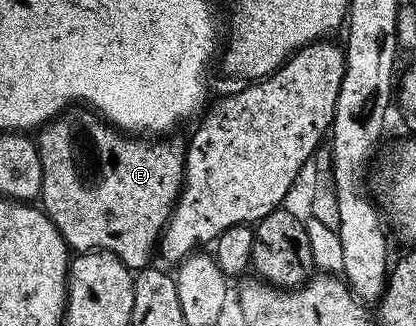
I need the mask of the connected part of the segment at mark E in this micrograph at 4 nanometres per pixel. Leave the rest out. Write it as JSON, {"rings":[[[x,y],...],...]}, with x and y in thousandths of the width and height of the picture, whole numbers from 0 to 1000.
{"rings":[[[168,328],[127,362],[87,411],[94,488],[103,500],[103,574],[96,638],[132,684],[142,721],[168,767],[197,776],[272,776],[315,831],[351,822],[416,656],[445,552],[445,463],[438,436],[416,426],[332,426],[245,365],[212,328]]]}

